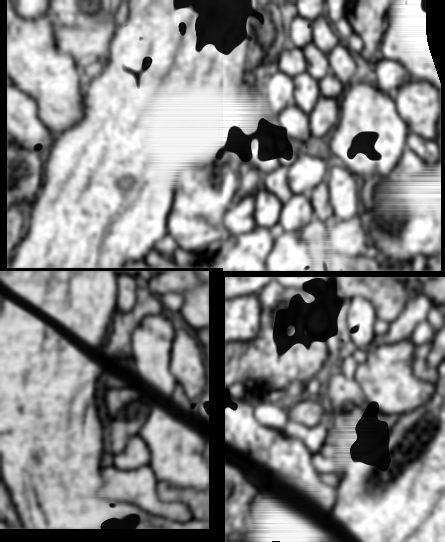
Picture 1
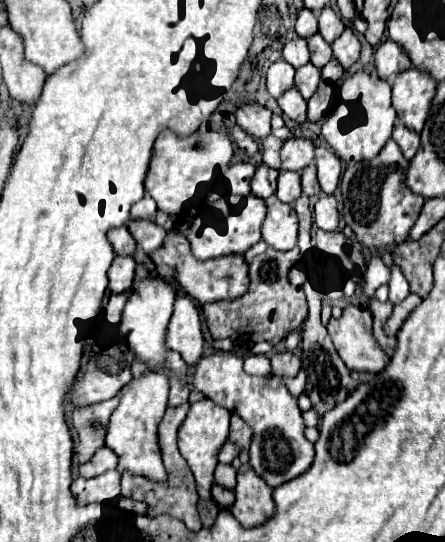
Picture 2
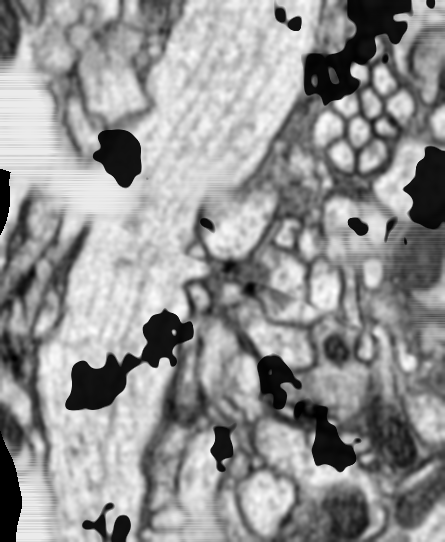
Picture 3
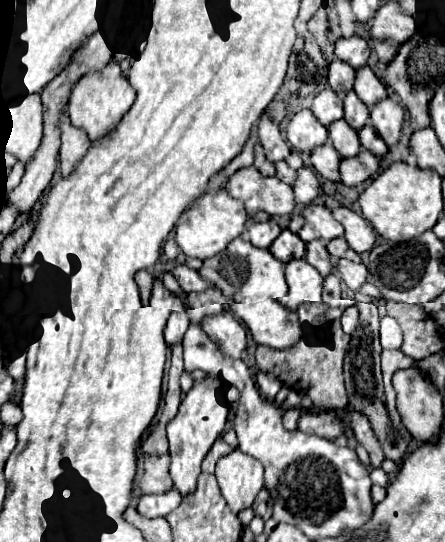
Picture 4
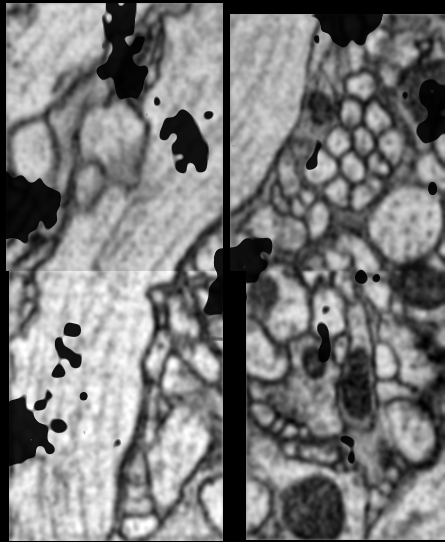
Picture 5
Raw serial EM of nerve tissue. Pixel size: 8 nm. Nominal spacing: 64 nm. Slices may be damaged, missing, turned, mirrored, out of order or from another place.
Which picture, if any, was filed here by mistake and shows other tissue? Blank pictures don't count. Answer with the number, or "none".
none

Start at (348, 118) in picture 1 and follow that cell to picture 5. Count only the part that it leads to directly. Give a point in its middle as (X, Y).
(407, 224)

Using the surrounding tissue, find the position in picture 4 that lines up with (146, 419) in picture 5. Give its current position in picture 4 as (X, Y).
(169, 394)

